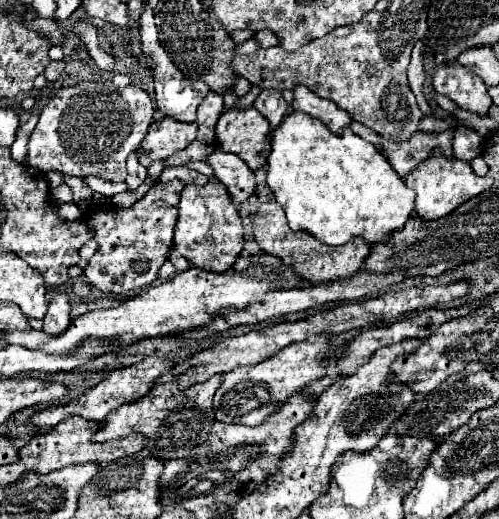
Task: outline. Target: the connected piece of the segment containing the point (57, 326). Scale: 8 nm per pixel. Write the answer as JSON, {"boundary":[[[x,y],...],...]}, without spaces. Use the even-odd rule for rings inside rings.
{"boundary":[[[58,290],[52,294],[52,300],[48,302],[48,312],[44,316],[44,332],[54,336],[62,334],[70,326],[70,302],[68,302],[68,292]]]}

